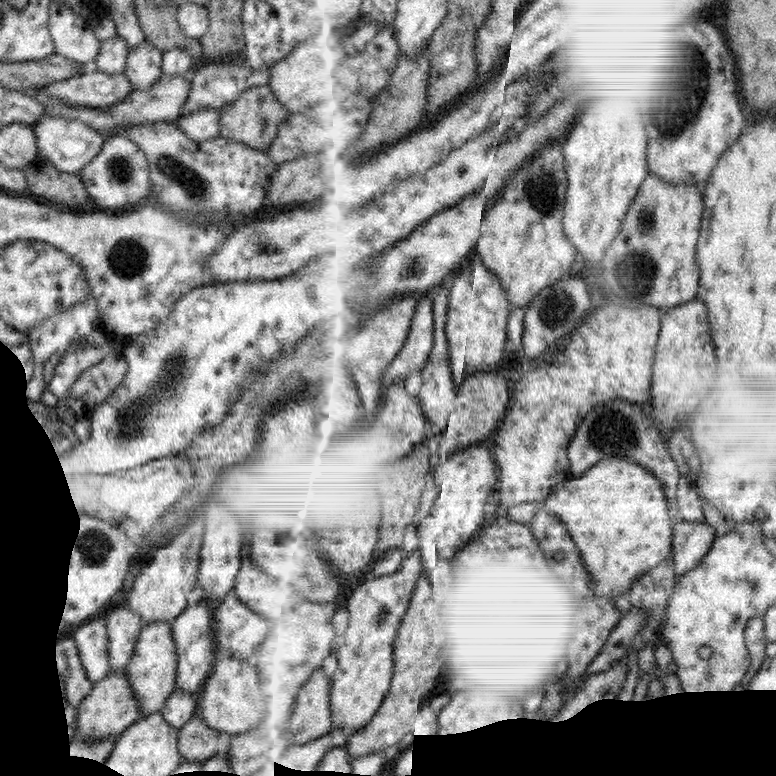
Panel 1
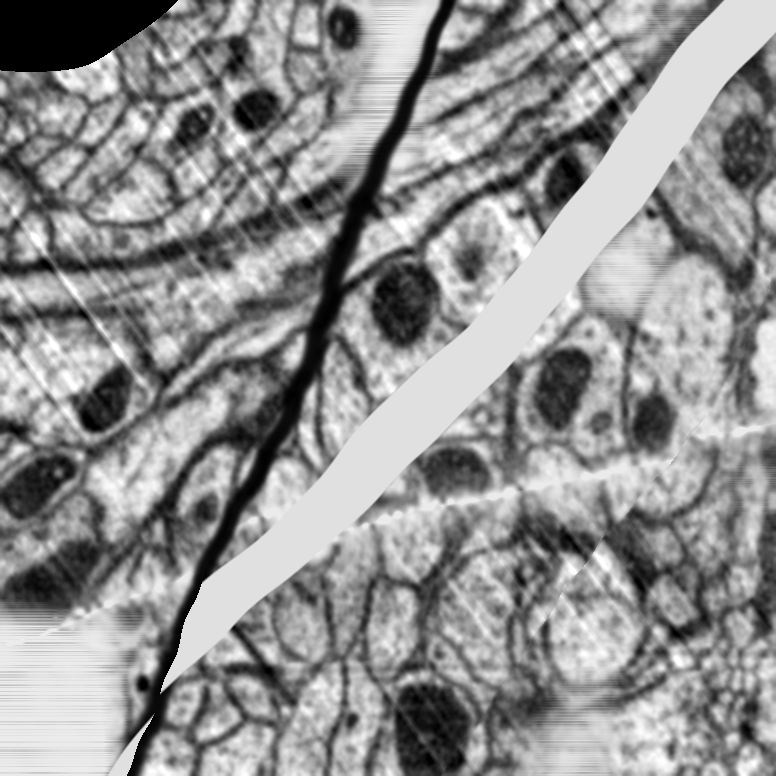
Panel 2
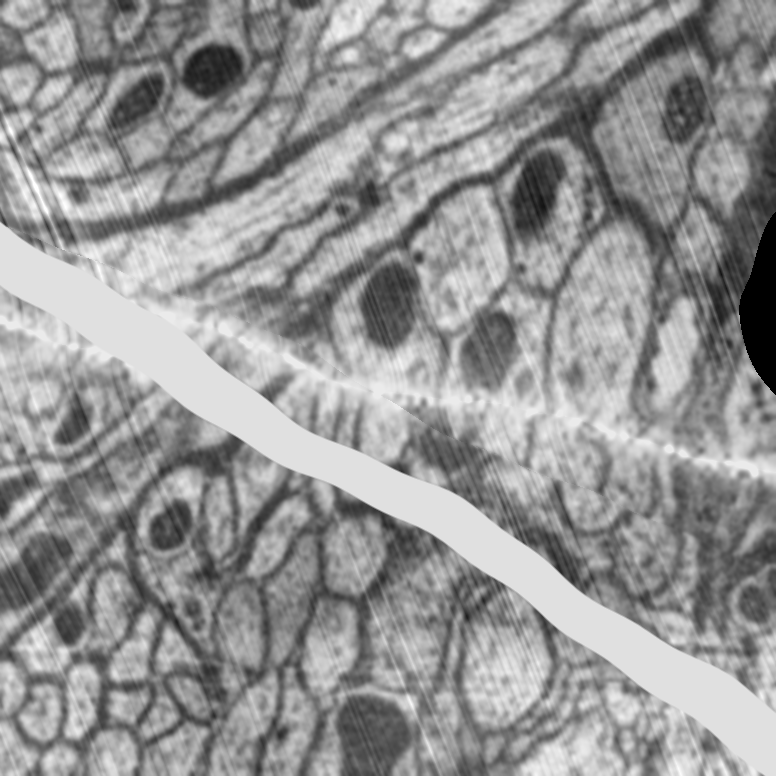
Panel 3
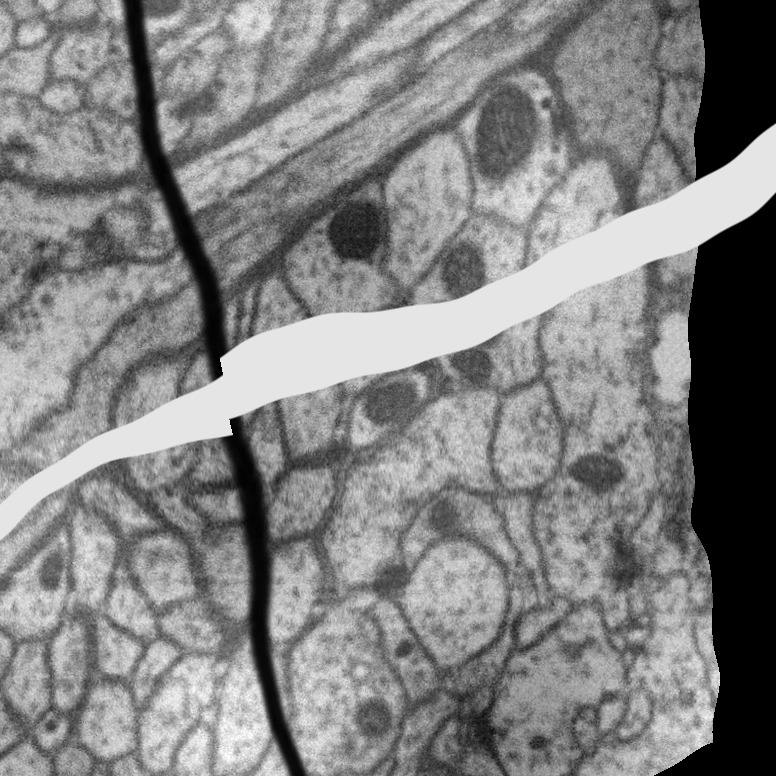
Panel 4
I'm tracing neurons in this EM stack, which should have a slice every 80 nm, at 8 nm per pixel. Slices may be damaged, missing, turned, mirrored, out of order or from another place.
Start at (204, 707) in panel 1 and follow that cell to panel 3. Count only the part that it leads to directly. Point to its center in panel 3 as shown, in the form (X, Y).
(113, 756)

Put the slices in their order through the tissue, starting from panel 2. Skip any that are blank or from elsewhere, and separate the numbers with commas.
2, 3, 4, 1

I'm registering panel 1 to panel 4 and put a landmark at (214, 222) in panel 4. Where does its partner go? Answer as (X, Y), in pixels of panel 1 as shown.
(408, 211)

